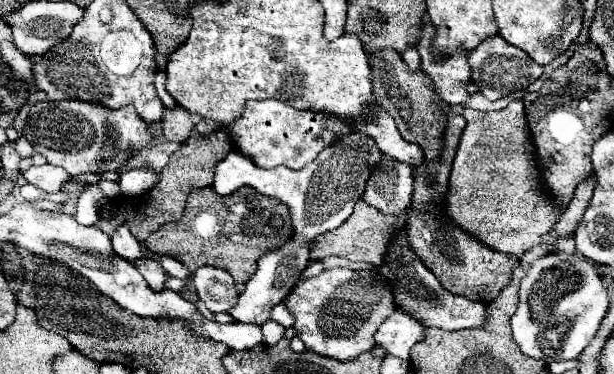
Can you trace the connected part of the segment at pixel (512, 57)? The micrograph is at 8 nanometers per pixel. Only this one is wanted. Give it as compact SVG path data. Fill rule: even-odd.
M499 35L487 37L485 41L481 41L481 45L477 45L477 49L473 49L469 53L469 63L471 63L471 69L473 69L473 83L479 87L479 91L489 101L497 101L505 95L511 95L515 91L525 89L527 85L531 85L543 73L541 65L537 65L521 49L505 43L505 39L501 39Z

